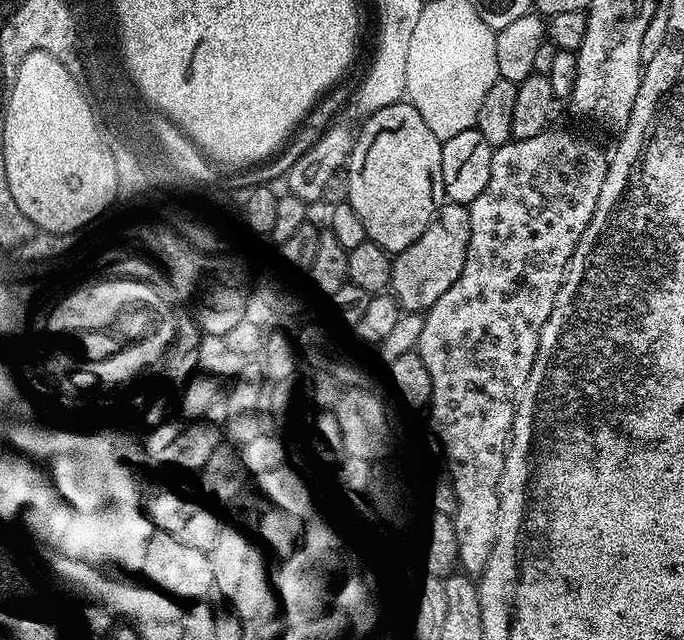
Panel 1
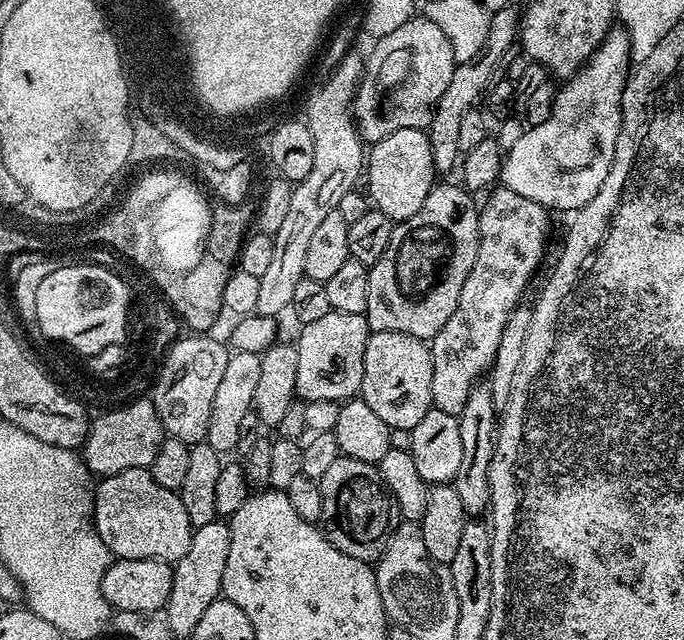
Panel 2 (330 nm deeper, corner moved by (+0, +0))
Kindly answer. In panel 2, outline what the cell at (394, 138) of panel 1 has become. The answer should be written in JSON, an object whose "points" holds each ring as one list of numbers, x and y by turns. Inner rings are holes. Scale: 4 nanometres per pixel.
{"points":[[422,128,394,130,390,138,382,138,371,145,366,156,366,184,367,180,367,195,371,203,386,214,386,218,399,222,418,214,418,210,422,210,422,202,426,202,438,180,427,131]]}

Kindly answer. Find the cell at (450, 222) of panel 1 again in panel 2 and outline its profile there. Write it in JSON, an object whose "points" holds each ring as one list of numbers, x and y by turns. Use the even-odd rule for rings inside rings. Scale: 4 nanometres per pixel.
{"points":[[440,182,432,187,426,202,422,202,422,210,418,210,418,214,414,214,410,218,399,221,393,227,390,234,390,246,386,246,386,254,382,254,382,258,378,258,378,262,369,267,370,302,368,303,366,315,368,327,372,332,401,332,428,342,438,334,438,330,442,330,442,326,446,326,450,314,454,314,454,310,458,306,458,298,462,294,462,285,466,282,466,278,470,278,470,270,474,266,474,258,478,254,478,246,480,245,480,208,478,204,472,201,473,193,459,183,456,184,443,184,443,182]]}

